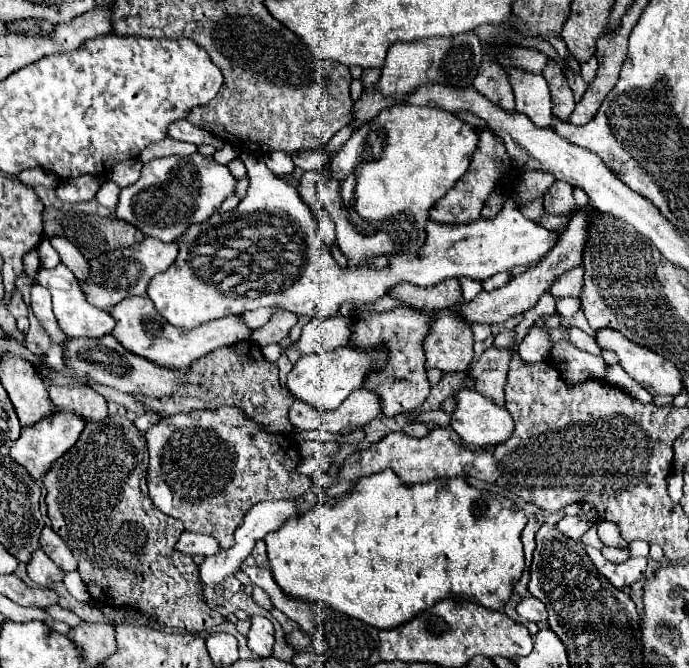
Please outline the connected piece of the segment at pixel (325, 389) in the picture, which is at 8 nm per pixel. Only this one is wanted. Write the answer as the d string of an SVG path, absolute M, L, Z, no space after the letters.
M344 345L334 351L302 355L288 375L288 387L296 399L310 403L316 409L324 411L336 409L352 391L364 387L364 381L370 377L370 373L382 371L388 361L390 361L388 347L362 349L354 345Z

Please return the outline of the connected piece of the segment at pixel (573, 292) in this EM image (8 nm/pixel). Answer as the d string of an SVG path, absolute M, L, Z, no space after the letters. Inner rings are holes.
M576 267L572 271L568 271L566 275L562 275L554 287L550 289L552 295L568 295L568 297L576 297L580 299L582 297L582 289L584 289L584 269L582 267Z

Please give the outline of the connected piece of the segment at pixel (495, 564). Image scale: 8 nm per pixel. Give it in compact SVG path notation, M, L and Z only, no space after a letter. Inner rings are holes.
M386 469L386 471L380 471L376 475L362 477L352 491L340 495L334 503L330 503L330 505L320 503L320 505L312 507L310 511L298 515L298 519L290 519L290 523L284 523L280 531L268 533L264 537L264 541L268 545L268 563L272 569L272 577L288 597L298 599L298 601L322 601L328 607L332 607L334 611L344 613L348 617L354 617L354 619L368 623L376 629L394 629L394 627L408 623L418 613L432 607L434 603L438 603L442 599L458 597L458 595L464 595L464 599L474 601L486 609L498 611L506 603L506 599L510 599L512 589L524 571L524 551L522 551L522 541L520 541L520 533L522 533L524 525L526 525L524 511L520 511L510 499L500 497L500 495L492 495L488 491L474 489L464 479L448 479L448 481L410 485L410 483L402 483L394 475L394 471Z

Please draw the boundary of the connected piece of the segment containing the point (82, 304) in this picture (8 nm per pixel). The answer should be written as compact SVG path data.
M58 265L54 269L40 269L40 273L36 275L34 283L40 283L44 285L46 289L50 289L52 293L52 309L54 309L54 315L58 319L58 325L60 329L68 335L68 337L92 337L92 339L98 339L98 337L104 337L108 333L112 333L116 321L114 317L104 311L104 309L98 309L94 305L90 305L86 301L86 295L82 293L80 285L76 283L76 277L74 273L66 267L66 265Z

